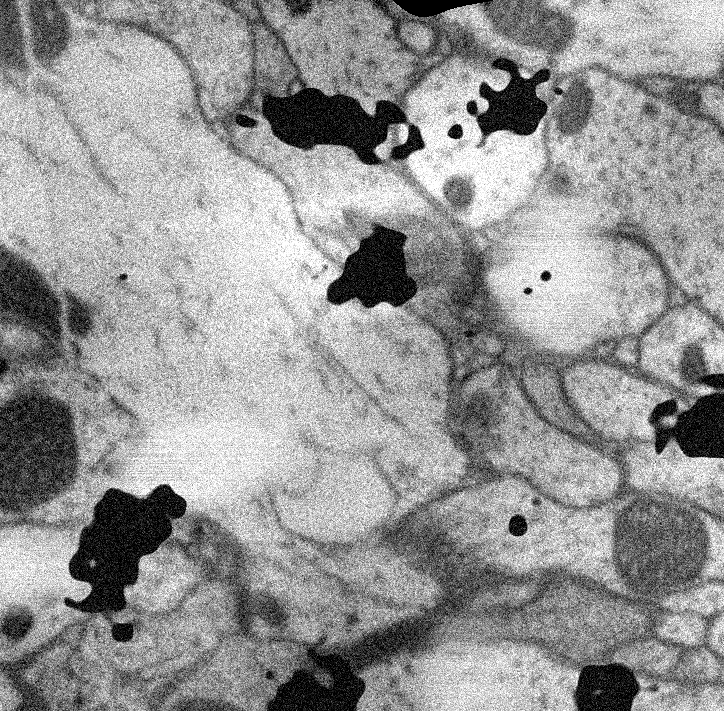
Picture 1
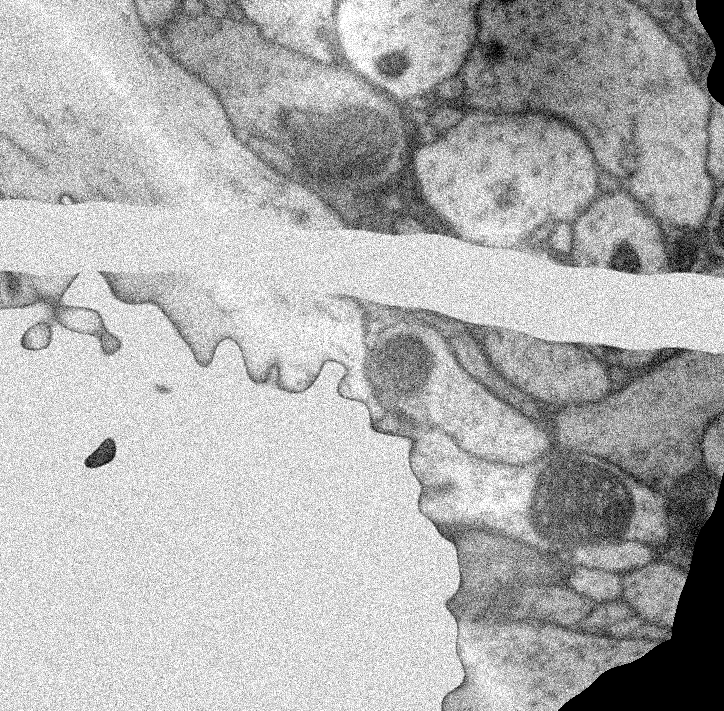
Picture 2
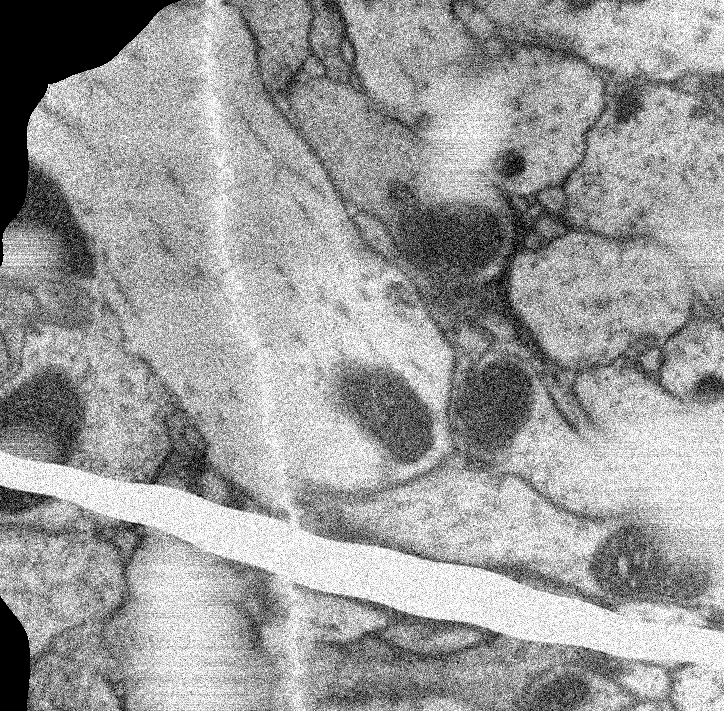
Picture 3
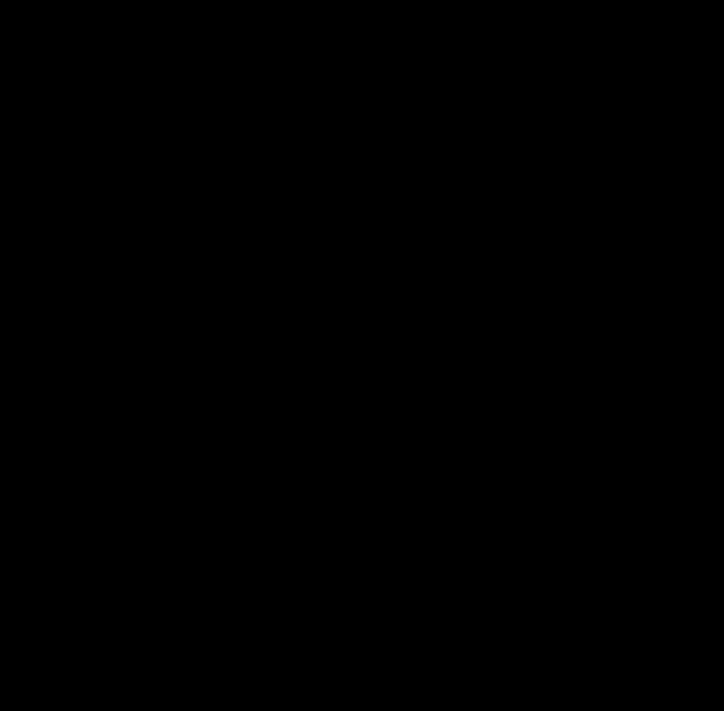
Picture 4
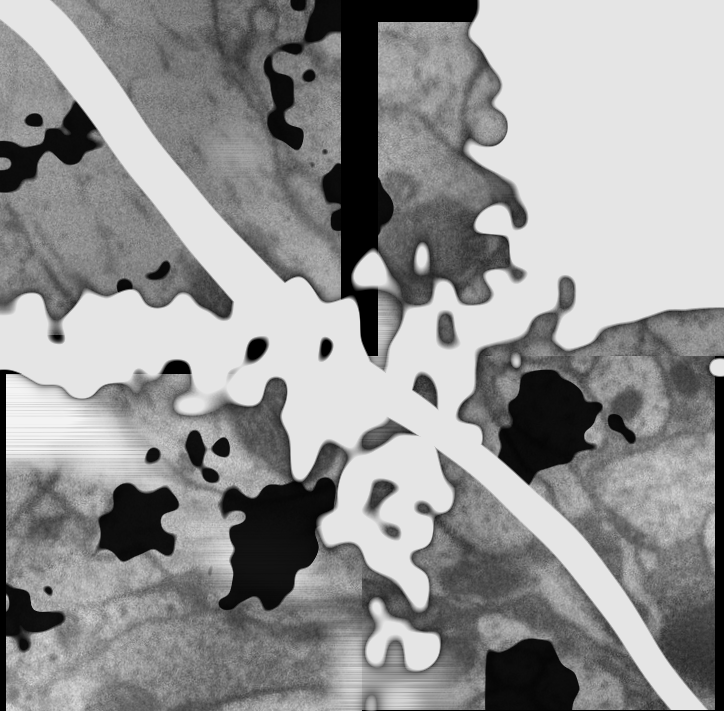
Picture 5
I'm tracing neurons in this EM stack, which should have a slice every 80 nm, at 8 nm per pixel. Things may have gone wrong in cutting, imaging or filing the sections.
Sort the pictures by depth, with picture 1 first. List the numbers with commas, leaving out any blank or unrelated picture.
1, 2, 3, 5

